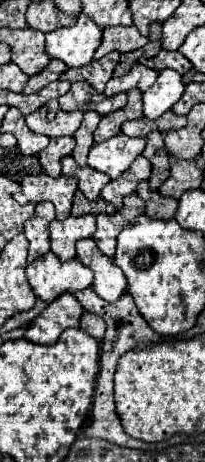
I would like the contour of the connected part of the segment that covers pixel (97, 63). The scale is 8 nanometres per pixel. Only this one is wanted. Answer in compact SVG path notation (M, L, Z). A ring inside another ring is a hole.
M113 51L107 56L103 56L101 60L93 60L91 64L83 66L83 68L69 68L65 72L65 76L59 76L59 80L69 80L69 82L79 82L85 80L89 82L97 92L105 90L105 84L111 80L113 76L113 68L120 58L120 53Z

